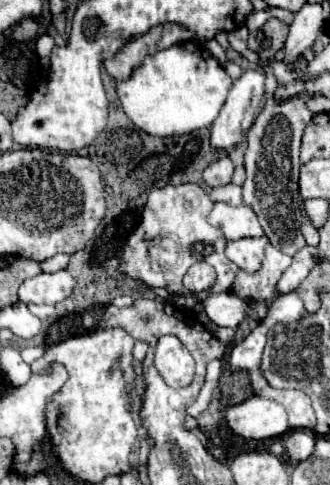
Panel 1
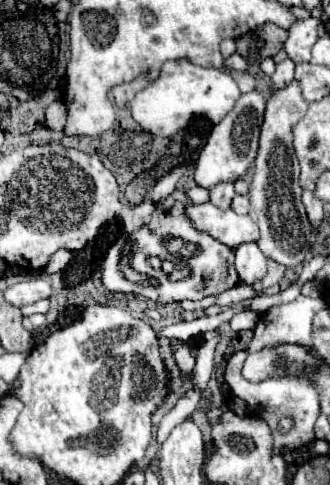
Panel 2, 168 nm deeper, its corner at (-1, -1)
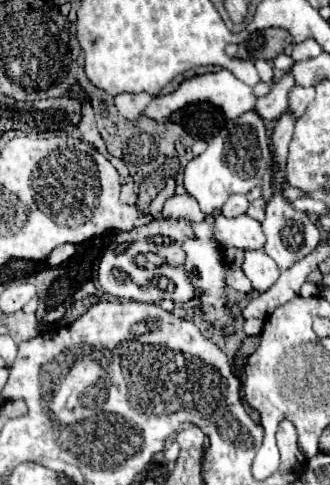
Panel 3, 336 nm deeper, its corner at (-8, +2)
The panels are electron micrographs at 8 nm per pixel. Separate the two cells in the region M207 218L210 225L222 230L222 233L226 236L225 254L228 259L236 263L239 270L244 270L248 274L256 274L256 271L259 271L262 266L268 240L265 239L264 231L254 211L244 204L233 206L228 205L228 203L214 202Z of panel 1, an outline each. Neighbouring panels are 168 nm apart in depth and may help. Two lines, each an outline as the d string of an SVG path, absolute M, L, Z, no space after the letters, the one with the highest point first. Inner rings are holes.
M214 202L207 218L210 225L222 230L226 240L229 241L265 236L256 214L244 204L233 206Z
M265 236L227 240L225 254L230 261L236 263L239 270L244 270L248 274L256 274L256 271L259 271L262 266L267 243Z

